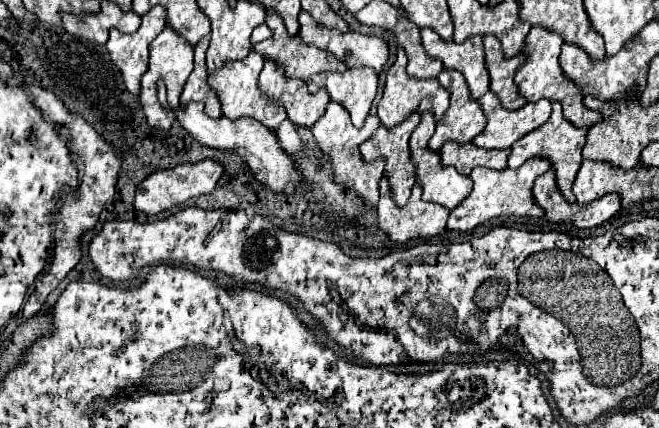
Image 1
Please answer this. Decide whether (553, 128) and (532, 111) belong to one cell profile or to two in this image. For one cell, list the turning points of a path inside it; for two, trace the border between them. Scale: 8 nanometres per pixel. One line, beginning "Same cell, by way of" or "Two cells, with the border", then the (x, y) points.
Two cells, with the border (510, 149), (525, 134), (533, 132), (535, 128), (539, 128), (541, 124), (547, 122), (551, 117), (552, 103)

